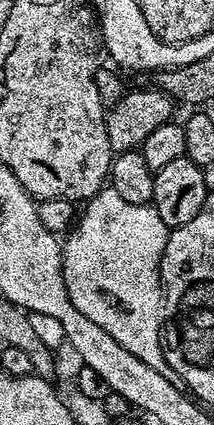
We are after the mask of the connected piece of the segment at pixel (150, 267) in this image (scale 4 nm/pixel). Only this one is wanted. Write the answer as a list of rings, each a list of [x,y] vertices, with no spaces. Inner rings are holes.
[[[106,186],[100,193],[84,204],[85,212],[80,212],[71,230],[64,236],[61,252],[61,267],[65,270],[65,284],[69,298],[83,313],[83,317],[91,317],[99,329],[111,333],[115,341],[119,341],[124,349],[133,353],[146,365],[161,373],[172,385],[185,387],[183,377],[171,369],[165,360],[163,346],[163,288],[161,286],[161,258],[163,249],[169,240],[170,228],[163,225],[163,217],[147,203],[131,205],[131,201],[123,201],[115,189]]]

